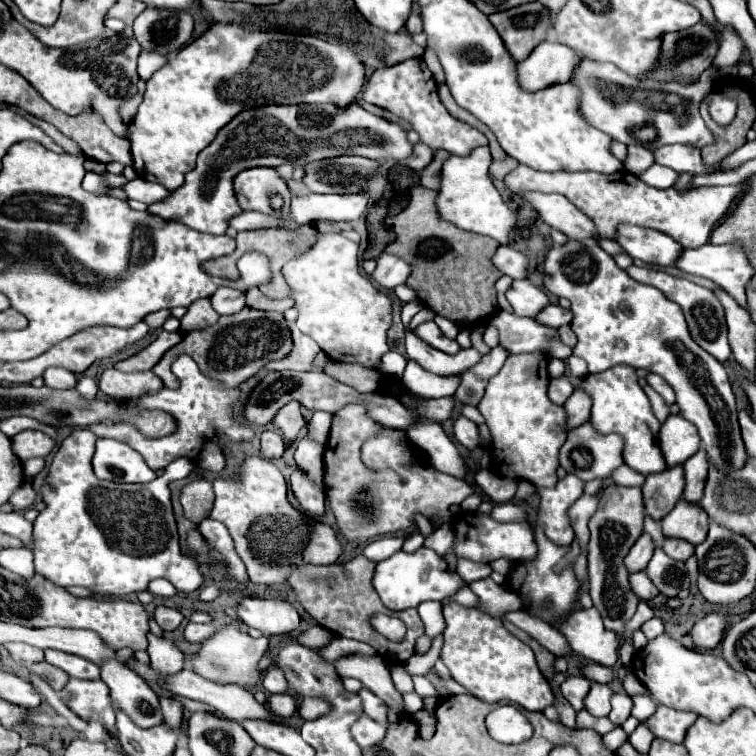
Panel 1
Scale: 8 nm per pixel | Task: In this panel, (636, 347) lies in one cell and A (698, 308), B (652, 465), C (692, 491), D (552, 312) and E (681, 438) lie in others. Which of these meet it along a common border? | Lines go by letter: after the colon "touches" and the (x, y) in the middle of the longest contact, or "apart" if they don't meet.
A: touches (680, 310)
B: touches (614, 366)
C: touches (705, 452)
D: touches (571, 316)
E: touches (694, 426)

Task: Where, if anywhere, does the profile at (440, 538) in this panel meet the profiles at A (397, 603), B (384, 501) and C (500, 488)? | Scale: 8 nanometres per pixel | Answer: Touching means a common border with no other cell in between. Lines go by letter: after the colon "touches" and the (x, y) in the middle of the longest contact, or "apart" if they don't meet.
A: touches (440, 556)
B: touches (445, 523)
C: apart

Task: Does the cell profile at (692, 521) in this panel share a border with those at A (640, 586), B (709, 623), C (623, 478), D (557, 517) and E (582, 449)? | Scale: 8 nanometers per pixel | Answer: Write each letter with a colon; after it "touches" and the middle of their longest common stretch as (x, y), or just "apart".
A: apart
B: apart
C: apart
D: apart
E: apart

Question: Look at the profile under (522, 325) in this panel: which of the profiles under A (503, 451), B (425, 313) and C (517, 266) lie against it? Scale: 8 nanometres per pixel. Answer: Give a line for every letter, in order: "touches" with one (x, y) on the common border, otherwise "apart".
A: touches (531, 351)
B: apart
C: apart

